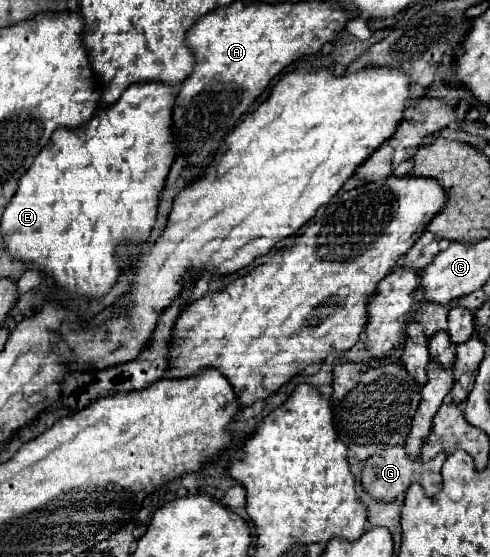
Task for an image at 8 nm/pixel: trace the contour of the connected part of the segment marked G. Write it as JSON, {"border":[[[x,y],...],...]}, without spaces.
{"border":[[[396,445],[396,447],[384,447],[380,449],[378,455],[370,457],[364,465],[364,471],[362,471],[362,487],[368,495],[372,495],[376,501],[384,501],[384,503],[390,503],[390,501],[396,501],[398,495],[402,495],[412,483],[420,483],[424,487],[424,493],[428,497],[434,497],[440,487],[442,487],[442,475],[440,475],[440,469],[442,469],[442,463],[446,459],[446,453],[440,453],[436,455],[434,459],[430,459],[428,463],[420,463],[420,461],[414,461],[414,459],[408,459],[406,451],[402,445]]]}

